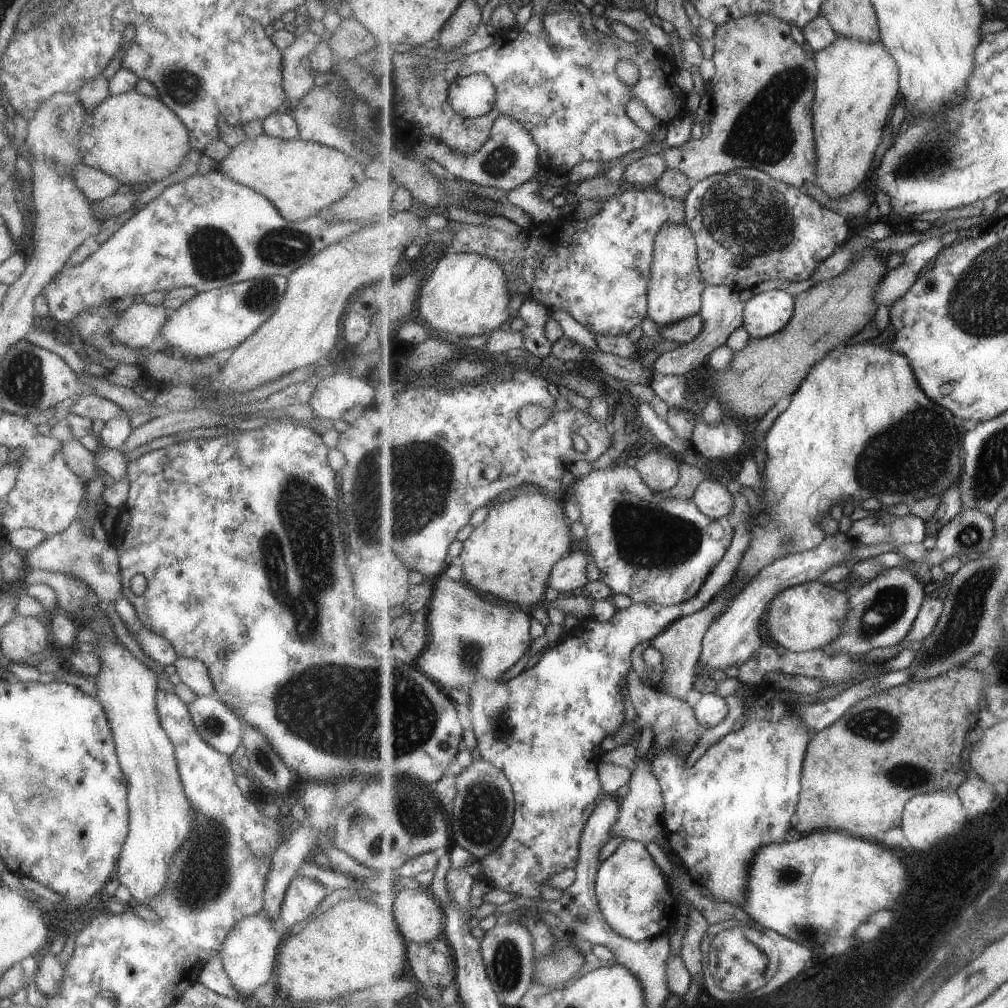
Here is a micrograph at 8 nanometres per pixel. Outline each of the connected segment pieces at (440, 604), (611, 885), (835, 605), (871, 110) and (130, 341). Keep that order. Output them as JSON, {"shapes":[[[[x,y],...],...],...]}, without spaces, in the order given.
{"shapes":[[[[444,575],[439,576],[435,582],[431,604],[423,614],[430,630],[427,649],[413,664],[444,692],[461,690],[469,694],[478,679],[498,681],[509,668],[513,668],[521,658],[525,658],[533,642],[530,633],[532,617],[529,611],[517,606],[509,601],[491,600],[463,580],[456,581]]],[[[625,840],[611,856],[601,863],[596,880],[596,895],[605,920],[619,935],[634,941],[653,940],[663,933],[668,933],[677,924],[681,915],[680,905],[673,894],[669,878],[661,872],[661,868],[657,866],[657,861],[650,851],[651,847],[641,841]]],[[[818,581],[781,591],[770,602],[764,620],[774,644],[780,644],[794,653],[802,653],[825,649],[834,643],[842,633],[850,610],[850,593],[841,591],[837,585]]],[[[843,35],[839,36],[834,45],[813,53],[818,68],[815,106],[812,106],[818,154],[816,185],[825,194],[839,198],[857,190],[871,174],[877,148],[883,140],[885,126],[889,124],[889,114],[893,112],[893,100],[901,98],[900,68],[883,42],[868,43]]],[[[143,301],[132,304],[118,316],[108,336],[117,344],[143,349],[158,336],[166,316],[160,304],[151,306]]]]}

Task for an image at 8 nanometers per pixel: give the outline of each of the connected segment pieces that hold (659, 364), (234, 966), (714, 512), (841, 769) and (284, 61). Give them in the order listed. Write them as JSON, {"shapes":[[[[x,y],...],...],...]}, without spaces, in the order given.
{"shapes":[[[[708,285],[706,292],[702,296],[702,309],[700,315],[704,320],[703,334],[694,341],[676,347],[672,351],[667,351],[658,357],[653,366],[655,374],[661,373],[664,375],[683,375],[699,370],[705,367],[707,362],[706,358],[715,349],[722,347],[729,340],[729,337],[738,329],[744,326],[744,310],[746,302],[741,300],[739,290],[725,285]]],[[[259,911],[249,917],[240,918],[222,940],[217,953],[222,962],[224,973],[227,975],[234,991],[237,991],[237,994],[240,994],[244,1001],[251,1001],[253,990],[268,982],[274,973],[277,946],[283,938],[284,931],[279,919],[277,922],[272,921]]],[[[706,478],[692,498],[699,510],[709,518],[719,520],[734,512],[735,501],[728,485]]],[[[994,666],[986,671],[977,671],[967,669],[965,667],[954,668],[948,670],[945,674],[938,676],[938,679],[931,679],[928,681],[913,681],[907,682],[904,685],[897,685],[880,692],[878,695],[861,699],[853,706],[849,707],[845,713],[812,736],[810,744],[807,747],[806,757],[803,763],[802,770],[802,793],[800,796],[800,803],[796,809],[799,822],[797,823],[796,832],[801,835],[810,835],[816,831],[821,830],[843,830],[852,833],[856,837],[861,837],[870,841],[878,841],[880,837],[891,830],[902,826],[906,804],[918,794],[930,793],[941,789],[951,789],[957,791],[958,788],[968,779],[964,771],[966,762],[967,734],[969,730],[975,727],[979,722],[979,712],[983,709],[983,702],[985,702],[984,691],[997,682],[1004,681],[1002,674],[994,670]]],[[[301,29],[293,42],[280,51],[280,86],[286,98],[297,102],[314,86],[314,74],[304,64],[304,56],[313,50],[320,37]]]]}

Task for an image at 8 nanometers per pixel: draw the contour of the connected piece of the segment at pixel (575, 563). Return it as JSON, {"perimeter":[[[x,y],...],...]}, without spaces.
{"perimeter":[[[576,548],[562,558],[552,570],[548,588],[555,589],[557,592],[573,592],[575,588],[583,588],[588,582],[587,566],[594,558],[589,551]]]}

